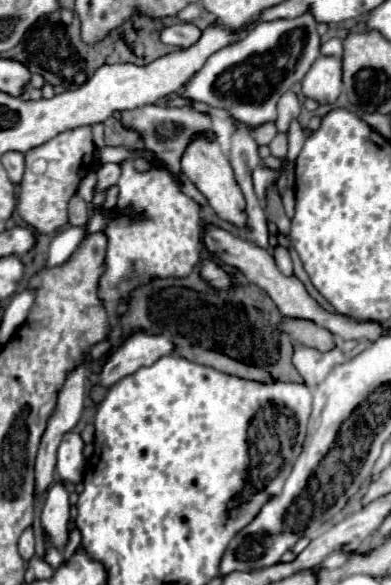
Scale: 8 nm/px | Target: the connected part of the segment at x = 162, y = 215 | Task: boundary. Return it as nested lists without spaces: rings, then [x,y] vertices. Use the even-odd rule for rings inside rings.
[[[131,160],[123,162],[123,174],[117,182],[119,186],[119,206],[133,206],[137,212],[145,214],[143,222],[115,220],[109,224],[105,234],[109,234],[107,248],[107,270],[101,276],[101,300],[107,306],[115,306],[119,314],[127,310],[129,292],[151,278],[167,278],[167,276],[187,276],[191,266],[199,260],[203,250],[201,228],[203,220],[199,216],[199,204],[181,194],[175,186],[171,174],[161,166],[153,164],[153,170],[139,174],[135,172]]]

